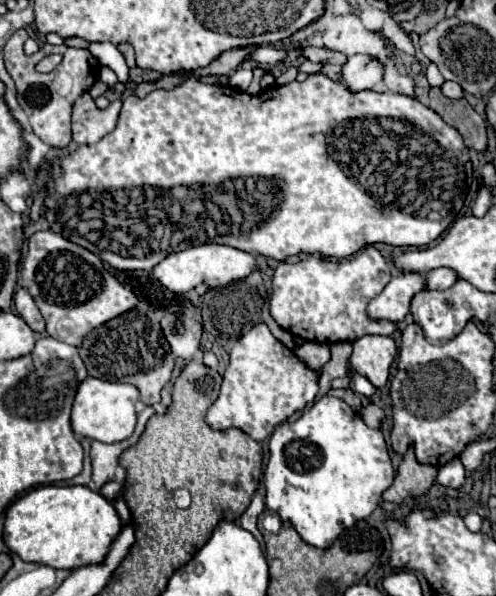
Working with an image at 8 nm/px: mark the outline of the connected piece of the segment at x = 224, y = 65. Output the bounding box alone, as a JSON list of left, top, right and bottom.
[191,47,255,78]

